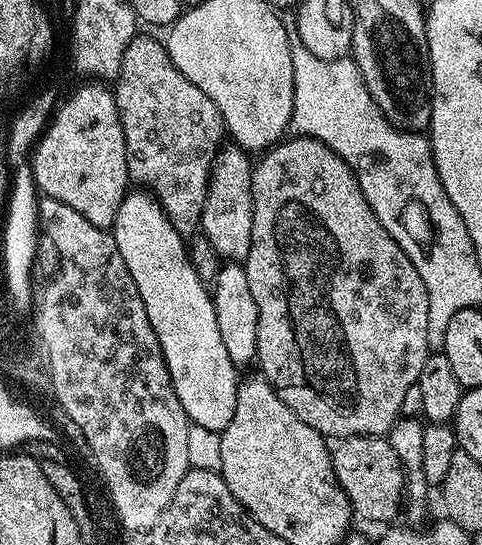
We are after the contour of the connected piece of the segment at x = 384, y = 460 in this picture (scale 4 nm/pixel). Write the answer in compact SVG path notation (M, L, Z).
M346 436L331 449L334 474L350 502L353 513L364 520L392 520L401 515L405 499L405 474L394 446L384 436Z

